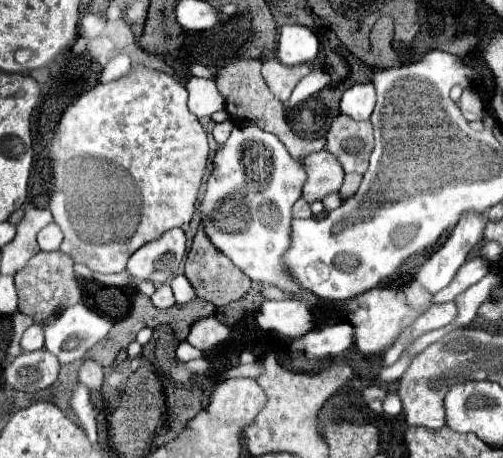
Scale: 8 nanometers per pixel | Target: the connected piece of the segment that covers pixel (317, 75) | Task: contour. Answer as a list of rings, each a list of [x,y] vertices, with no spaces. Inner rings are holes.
[[[313,69],[309,75],[305,75],[301,79],[301,83],[293,89],[293,95],[289,99],[289,107],[295,107],[297,103],[303,103],[307,97],[311,97],[313,93],[321,91],[325,85],[329,83],[329,73],[325,73],[323,69]]]

